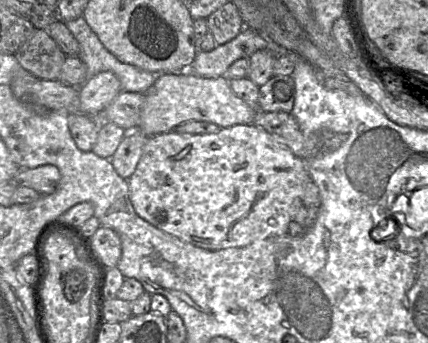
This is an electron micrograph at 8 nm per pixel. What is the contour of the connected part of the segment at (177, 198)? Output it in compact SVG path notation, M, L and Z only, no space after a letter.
M253 124L234 125L222 128L218 132L211 134L184 135L172 130L165 134L148 137L137 167L127 181L131 203L135 212L142 219L186 243L207 250L244 247L257 240L285 234L289 234L292 237L301 236L313 226L321 206L319 189L312 181L307 171L305 161L295 156L287 145L275 135Z

